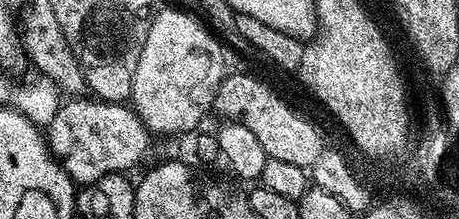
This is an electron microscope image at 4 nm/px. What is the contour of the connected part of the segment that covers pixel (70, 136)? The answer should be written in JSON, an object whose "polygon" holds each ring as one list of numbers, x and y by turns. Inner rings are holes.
{"polygon":[[73,97,60,104,57,114,45,127,47,145,63,170,78,186,91,185,114,173,126,174,139,165,153,133,146,120,130,109,130,104,100,101,91,97]]}

